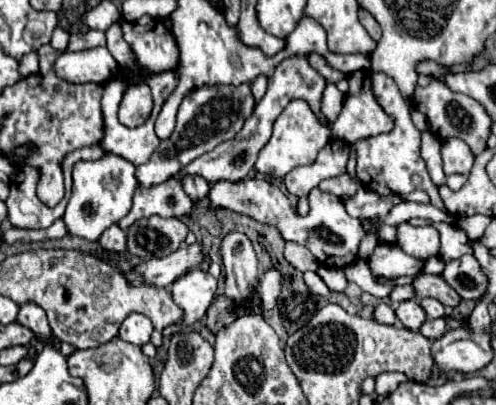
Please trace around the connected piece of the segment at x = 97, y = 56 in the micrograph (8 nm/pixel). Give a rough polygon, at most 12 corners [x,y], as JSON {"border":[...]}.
{"border":[[107,47],[61,53],[67,83],[105,83],[119,65]]}

